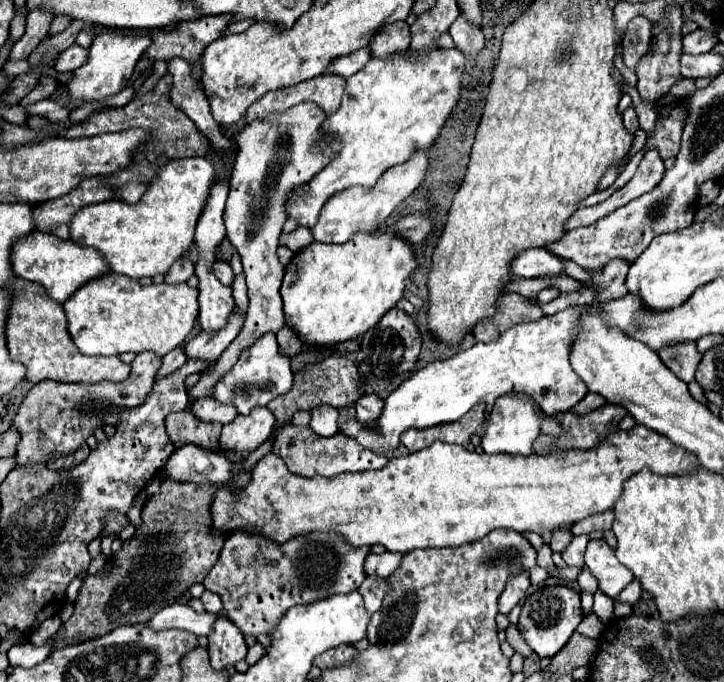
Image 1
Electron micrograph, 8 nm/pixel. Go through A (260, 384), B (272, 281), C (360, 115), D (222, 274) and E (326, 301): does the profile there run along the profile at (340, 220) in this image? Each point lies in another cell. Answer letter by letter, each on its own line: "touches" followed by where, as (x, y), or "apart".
A: apart
B: apart
C: touches (365, 186)
D: apart
E: touches (348, 239)

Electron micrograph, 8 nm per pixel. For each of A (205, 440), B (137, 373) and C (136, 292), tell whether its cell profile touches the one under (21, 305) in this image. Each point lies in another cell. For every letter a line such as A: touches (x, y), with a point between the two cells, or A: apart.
A: apart
B: touches (84, 383)
C: touches (75, 344)

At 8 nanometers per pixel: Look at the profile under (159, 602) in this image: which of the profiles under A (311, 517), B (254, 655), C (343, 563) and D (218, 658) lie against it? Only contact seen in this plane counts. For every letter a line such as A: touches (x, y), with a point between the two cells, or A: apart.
A: touches (212, 514)
B: apart
C: touches (217, 558)
D: apart

